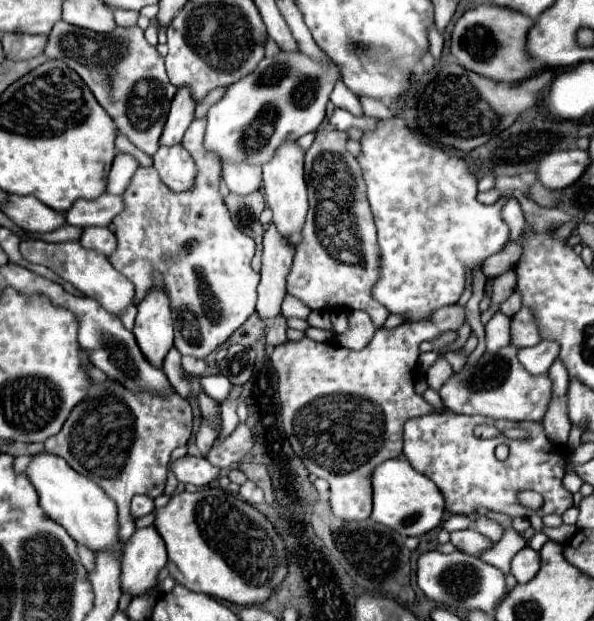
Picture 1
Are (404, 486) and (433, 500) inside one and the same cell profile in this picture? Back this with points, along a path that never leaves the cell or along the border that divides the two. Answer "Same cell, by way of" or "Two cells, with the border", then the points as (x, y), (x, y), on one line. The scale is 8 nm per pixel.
Same cell, by way of (419, 499)

